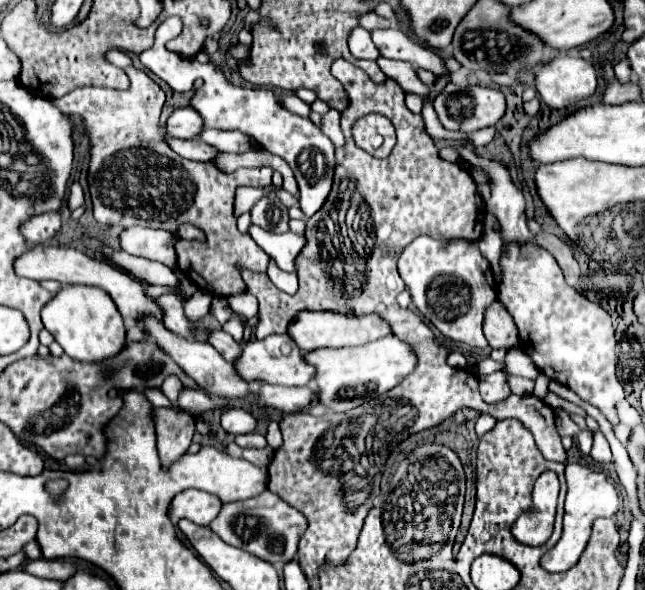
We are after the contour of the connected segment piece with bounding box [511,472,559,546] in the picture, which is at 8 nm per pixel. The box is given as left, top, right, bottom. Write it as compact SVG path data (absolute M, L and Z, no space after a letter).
M543 472L532 491L533 514L523 514L513 524L513 536L529 546L543 544L553 532L555 508L559 496L559 479L554 472Z

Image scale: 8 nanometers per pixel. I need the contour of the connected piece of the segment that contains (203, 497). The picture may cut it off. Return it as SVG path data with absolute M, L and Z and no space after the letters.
M185 490L177 494L169 508L169 518L177 526L179 520L187 518L197 526L209 526L209 522L219 514L221 500L203 490Z

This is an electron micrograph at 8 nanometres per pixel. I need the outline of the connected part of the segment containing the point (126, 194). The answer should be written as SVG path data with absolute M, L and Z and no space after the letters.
M127 66L125 74L131 80L127 90L111 90L111 88L77 88L61 98L53 98L53 104L67 116L79 116L85 128L85 136L91 142L91 158L87 184L93 202L93 216L99 224L107 226L145 226L145 228L161 228L175 230L179 224L189 222L201 228L207 236L205 242L177 242L177 266L179 270L193 280L201 290L211 292L213 296L233 296L245 290L241 270L265 272L269 256L251 240L251 236L241 234L237 230L233 218L233 198L237 186L269 186L273 170L263 168L239 168L233 174L219 172L211 162L191 162L175 156L171 148L167 148L159 136L159 116L163 108L163 92L157 90L157 84L135 66Z

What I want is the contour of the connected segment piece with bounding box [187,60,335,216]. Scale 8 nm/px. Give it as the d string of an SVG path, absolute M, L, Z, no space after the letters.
M187 62L191 68L197 68L205 72L205 84L195 92L189 106L201 114L205 128L217 128L217 130L239 130L245 136L253 138L263 150L281 156L289 168L293 170L299 192L301 192L301 210L305 216L313 216L323 200L327 198L327 192L331 190L333 180L333 168L335 168L335 148L331 140L315 126L309 118L295 116L279 106L279 98L271 90L261 88L239 88L227 82L223 66L217 62Z

